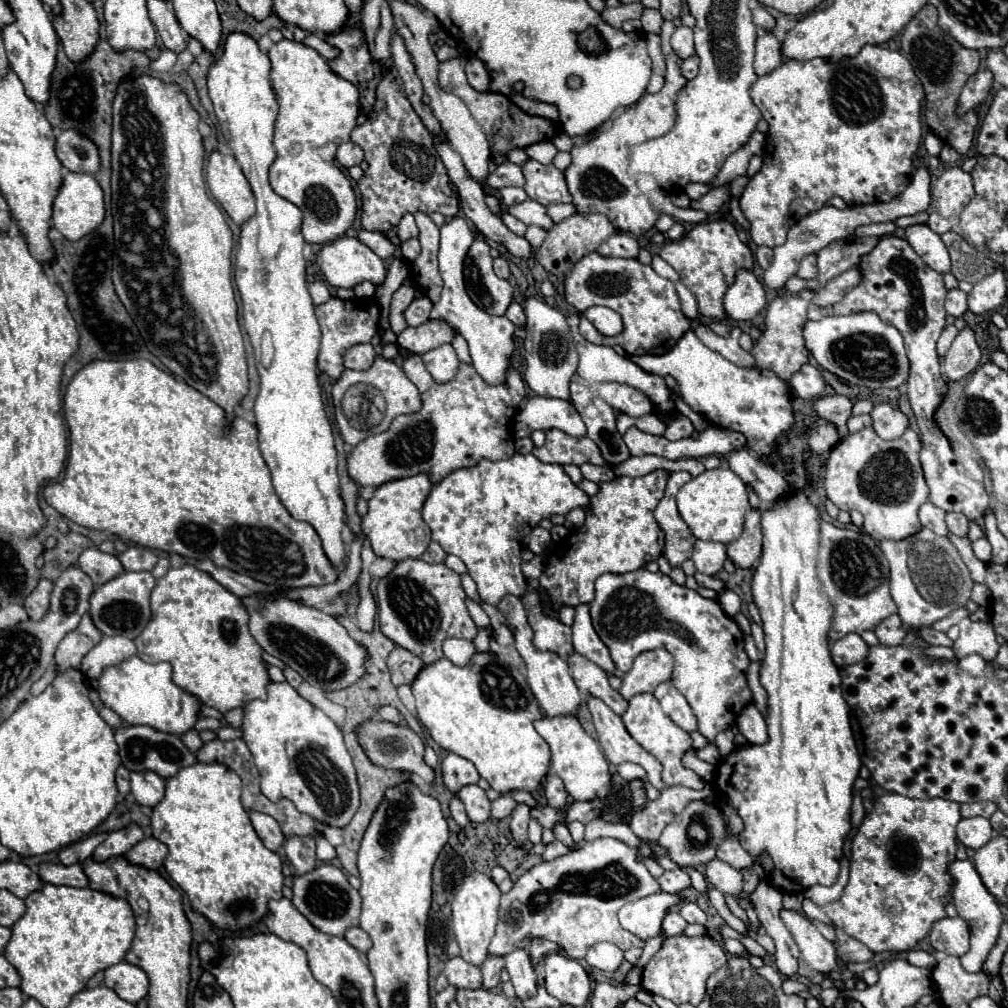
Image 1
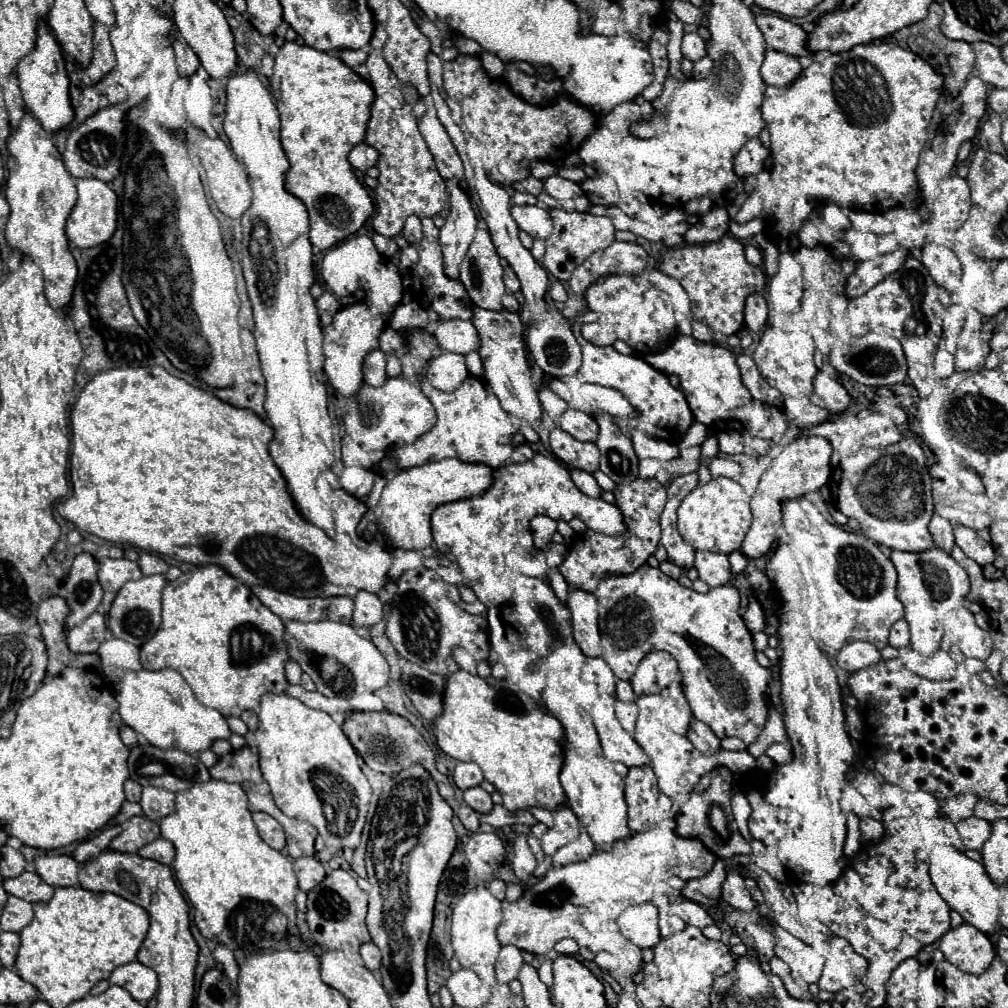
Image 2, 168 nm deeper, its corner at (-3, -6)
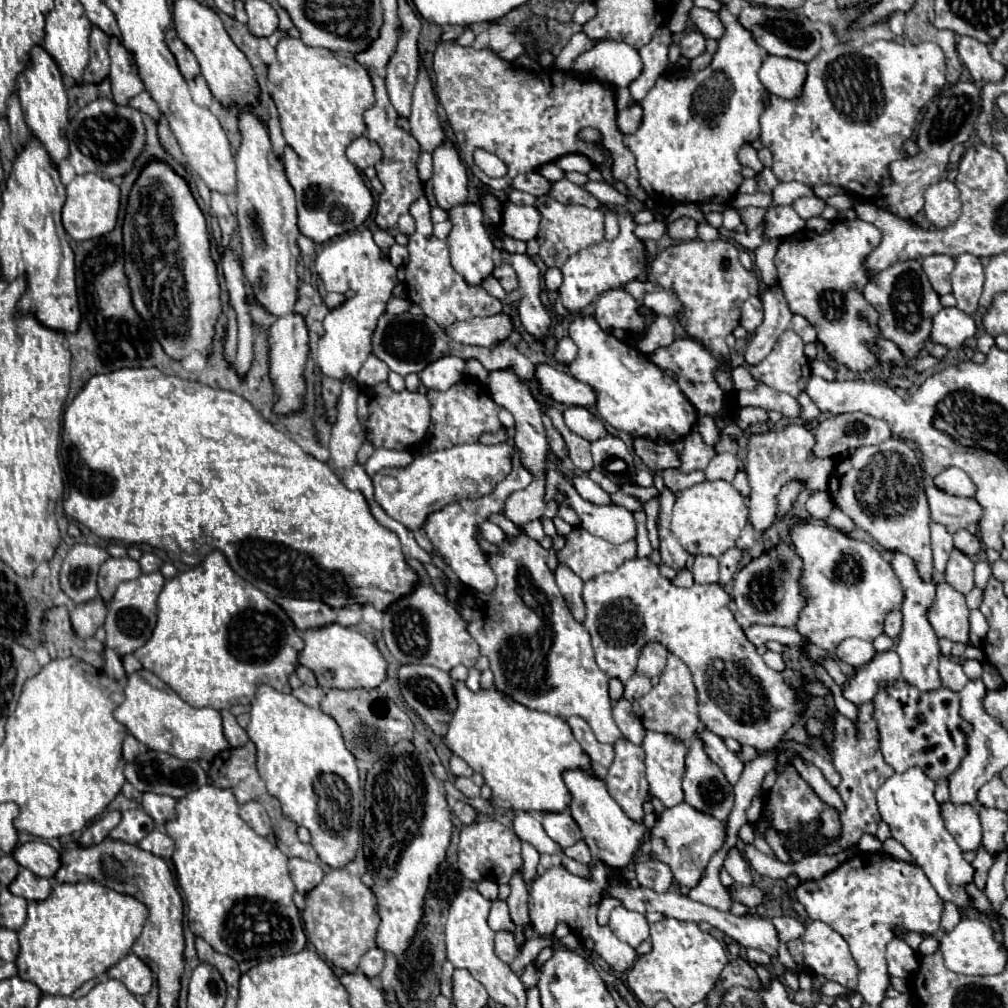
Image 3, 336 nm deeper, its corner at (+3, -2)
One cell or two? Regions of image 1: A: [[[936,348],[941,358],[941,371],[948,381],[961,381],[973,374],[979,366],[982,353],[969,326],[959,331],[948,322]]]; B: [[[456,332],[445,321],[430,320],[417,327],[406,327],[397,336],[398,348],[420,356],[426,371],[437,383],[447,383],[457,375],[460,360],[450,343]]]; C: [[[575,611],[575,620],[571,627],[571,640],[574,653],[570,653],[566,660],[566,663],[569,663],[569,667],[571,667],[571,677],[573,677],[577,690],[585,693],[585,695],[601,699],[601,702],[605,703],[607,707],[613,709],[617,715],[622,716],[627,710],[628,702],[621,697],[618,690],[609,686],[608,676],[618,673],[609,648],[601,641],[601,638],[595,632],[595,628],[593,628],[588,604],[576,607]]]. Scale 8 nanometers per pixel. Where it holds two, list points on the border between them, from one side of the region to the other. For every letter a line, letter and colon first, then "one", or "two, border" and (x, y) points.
A: two, border (959, 331), (950, 345), (941, 359)
B: two, border (449, 344), (441, 343), (419, 355)
C: two, border (574, 652), (579, 652), (595, 662), (608, 675)

